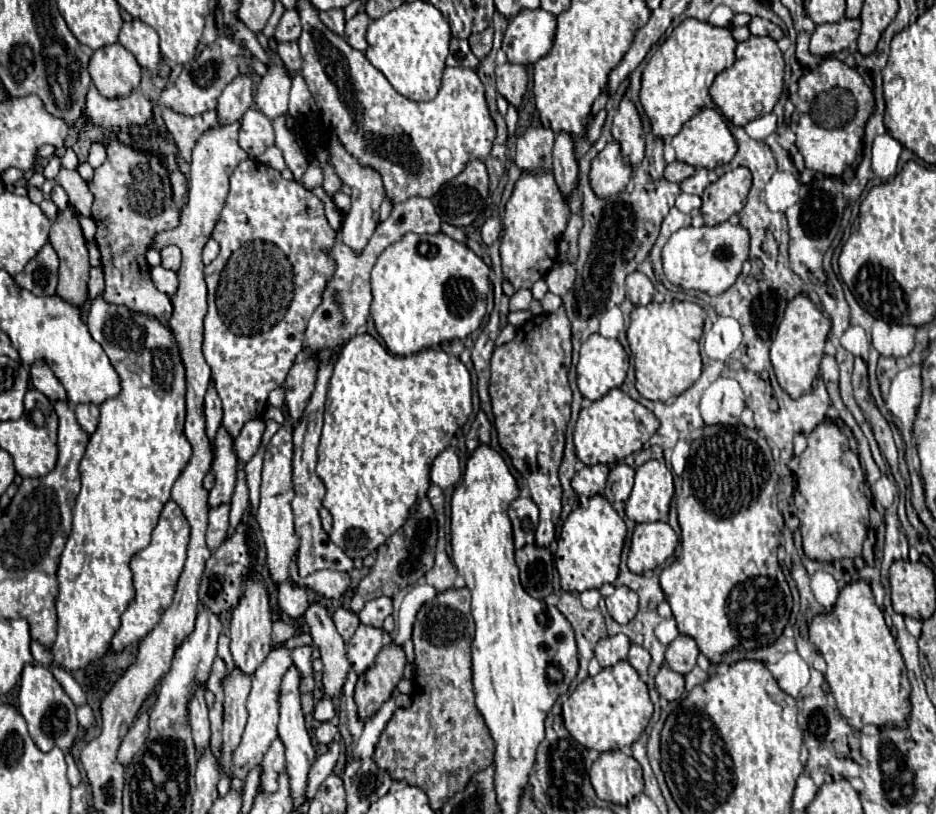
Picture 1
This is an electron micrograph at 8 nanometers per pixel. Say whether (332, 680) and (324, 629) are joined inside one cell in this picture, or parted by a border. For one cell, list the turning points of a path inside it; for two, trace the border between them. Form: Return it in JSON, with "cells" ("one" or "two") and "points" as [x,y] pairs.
{"cells":"one","points":[[329,655]]}

